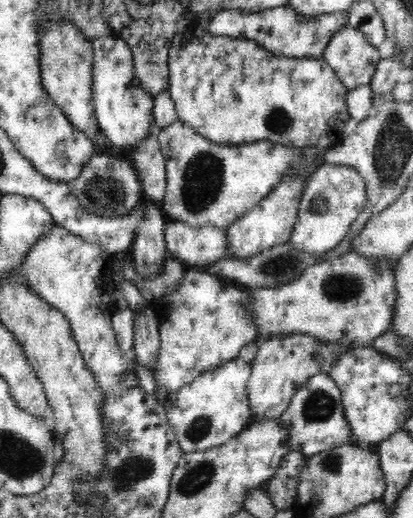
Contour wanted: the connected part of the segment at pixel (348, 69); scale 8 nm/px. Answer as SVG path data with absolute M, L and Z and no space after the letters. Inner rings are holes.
M347 23L329 37L322 59L333 68L347 90L353 90L373 80L380 57L365 34Z

